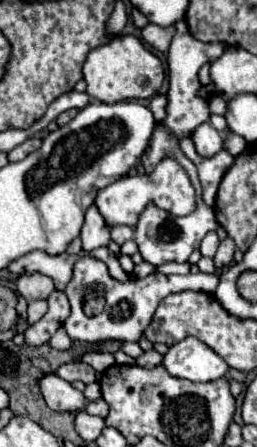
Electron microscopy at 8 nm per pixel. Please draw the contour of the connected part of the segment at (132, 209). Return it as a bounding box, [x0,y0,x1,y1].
[96,157,196,227]

